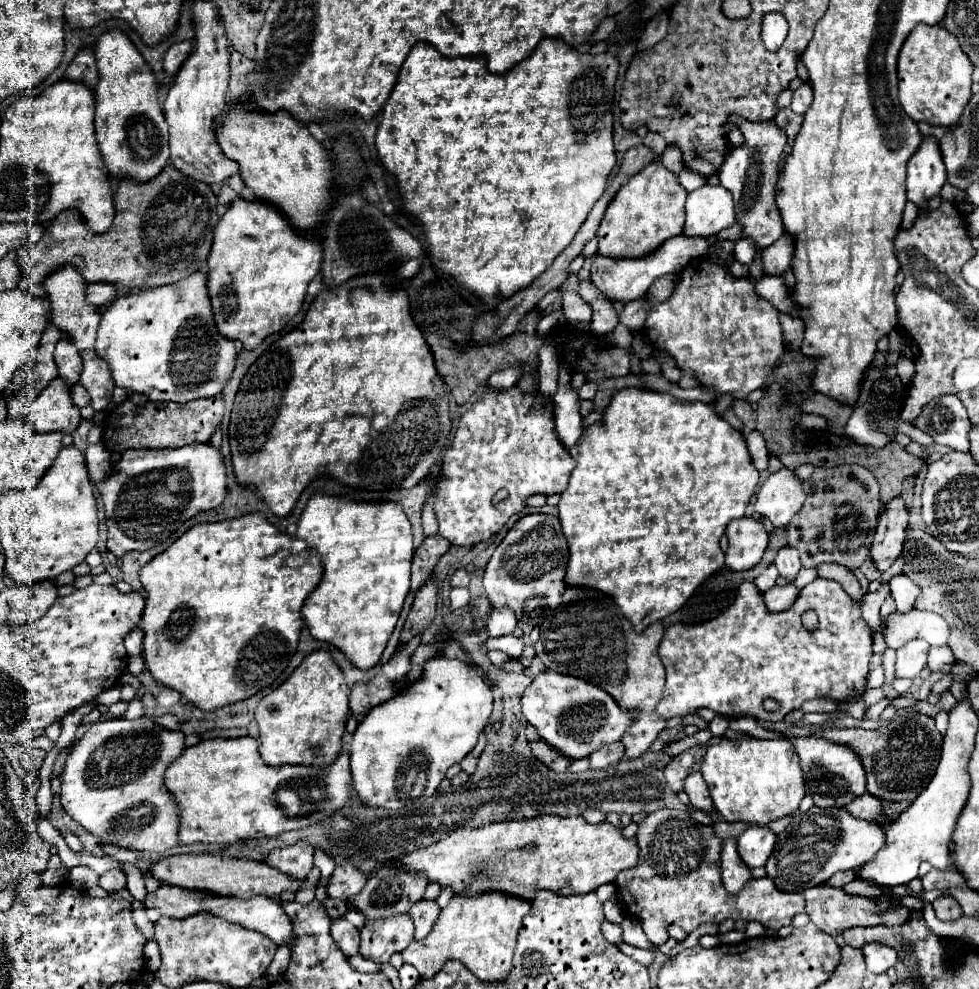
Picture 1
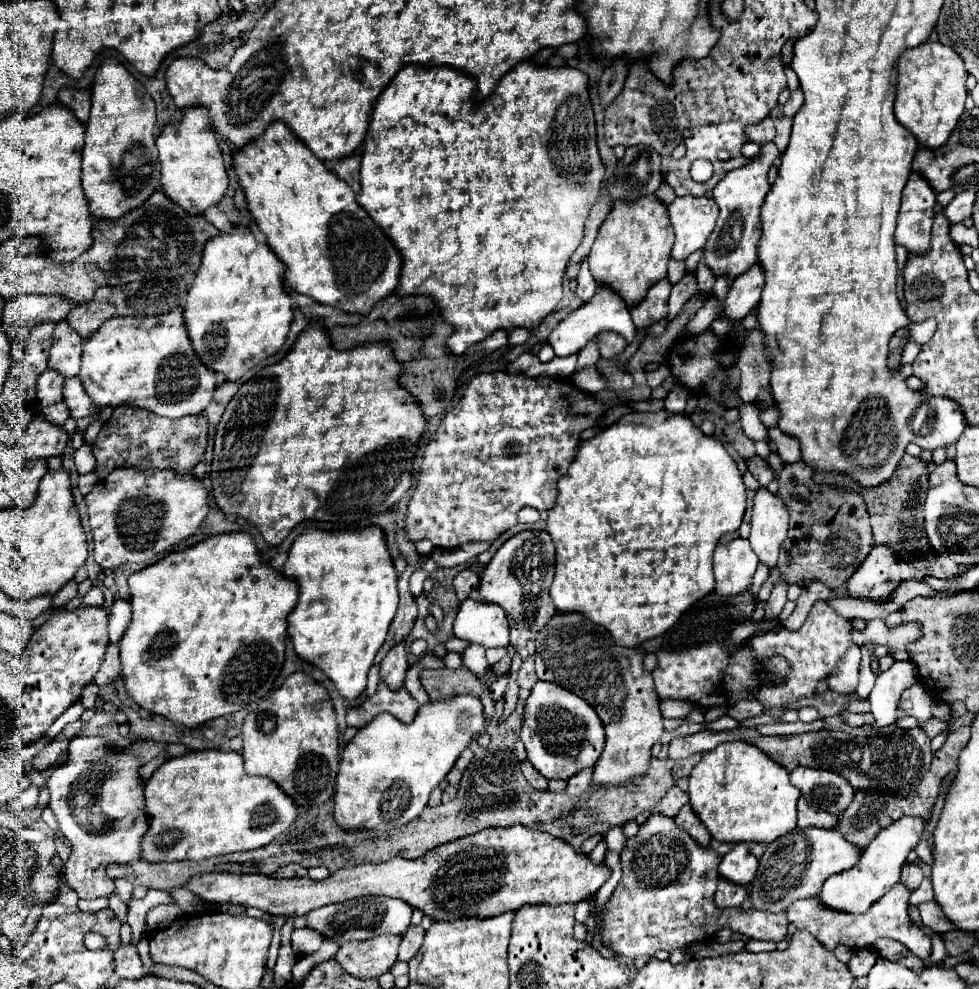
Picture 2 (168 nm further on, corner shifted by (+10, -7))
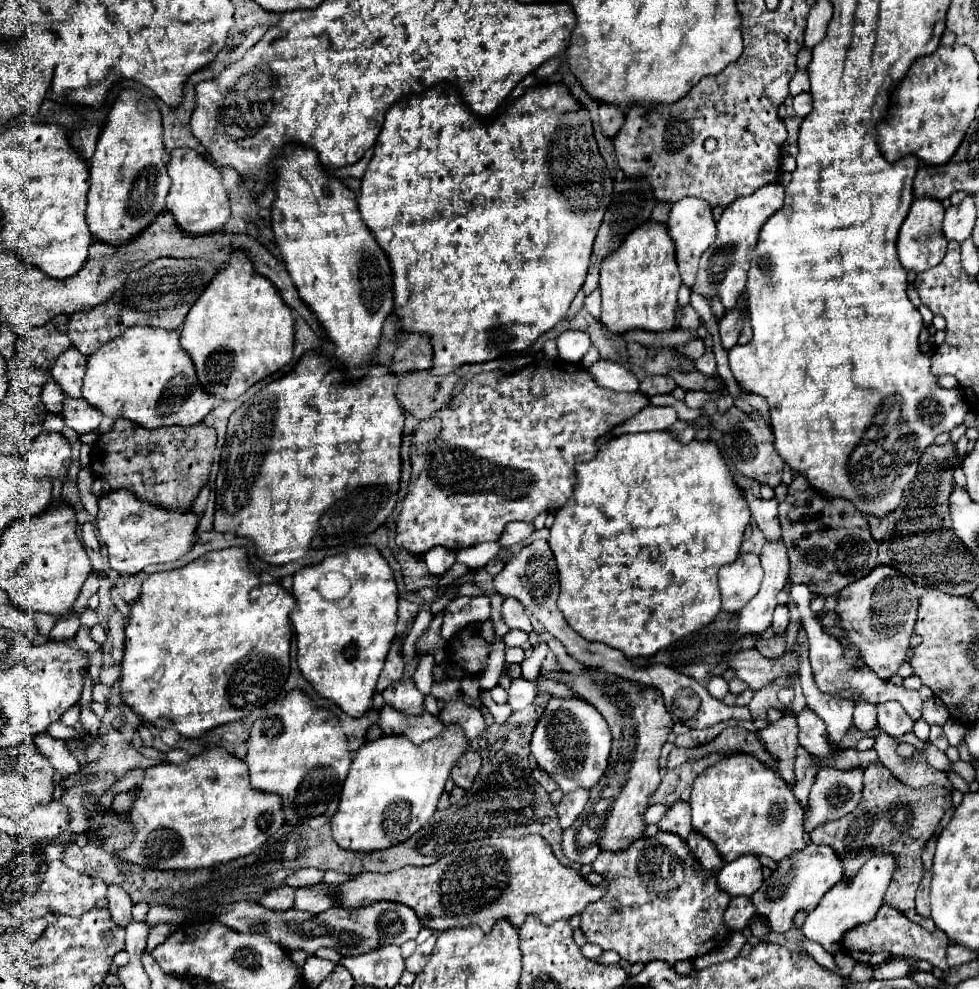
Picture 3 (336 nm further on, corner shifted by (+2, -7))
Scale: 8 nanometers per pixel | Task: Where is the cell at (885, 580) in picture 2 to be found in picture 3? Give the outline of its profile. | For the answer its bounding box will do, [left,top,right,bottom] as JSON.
[836,565,918,681]

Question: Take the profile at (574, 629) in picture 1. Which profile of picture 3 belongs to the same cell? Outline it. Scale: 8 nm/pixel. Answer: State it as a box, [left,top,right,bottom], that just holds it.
[550,669,674,865]

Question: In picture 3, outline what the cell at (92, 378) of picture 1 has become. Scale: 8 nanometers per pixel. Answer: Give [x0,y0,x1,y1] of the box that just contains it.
[62,397,102,435]

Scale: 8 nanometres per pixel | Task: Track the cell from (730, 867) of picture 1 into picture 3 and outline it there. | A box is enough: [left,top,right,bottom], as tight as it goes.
[724,897,756,931]

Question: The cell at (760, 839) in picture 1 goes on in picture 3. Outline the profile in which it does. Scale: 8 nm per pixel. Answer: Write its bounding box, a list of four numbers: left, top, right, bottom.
[718,857,762,897]

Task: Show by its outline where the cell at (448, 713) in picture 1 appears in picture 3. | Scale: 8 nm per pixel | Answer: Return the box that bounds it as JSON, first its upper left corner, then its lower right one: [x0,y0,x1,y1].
[330,725,470,853]

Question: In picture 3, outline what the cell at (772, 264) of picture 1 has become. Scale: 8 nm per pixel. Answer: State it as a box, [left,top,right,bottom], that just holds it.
[720,309,748,351]

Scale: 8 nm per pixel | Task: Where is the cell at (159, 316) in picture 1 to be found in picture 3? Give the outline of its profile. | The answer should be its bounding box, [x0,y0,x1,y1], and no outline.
[82,327,220,429]

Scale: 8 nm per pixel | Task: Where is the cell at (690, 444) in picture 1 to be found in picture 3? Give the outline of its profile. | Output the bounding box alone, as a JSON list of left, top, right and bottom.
[548,431,750,659]

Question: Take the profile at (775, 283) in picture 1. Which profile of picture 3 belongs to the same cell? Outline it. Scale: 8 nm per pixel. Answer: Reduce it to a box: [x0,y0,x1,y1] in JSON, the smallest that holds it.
[676,339,704,359]

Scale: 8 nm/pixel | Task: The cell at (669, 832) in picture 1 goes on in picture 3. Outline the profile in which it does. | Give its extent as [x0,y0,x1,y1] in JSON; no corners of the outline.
[580,833,728,965]

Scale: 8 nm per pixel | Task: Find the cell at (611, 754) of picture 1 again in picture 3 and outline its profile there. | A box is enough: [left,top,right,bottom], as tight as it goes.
[556,789,588,831]

